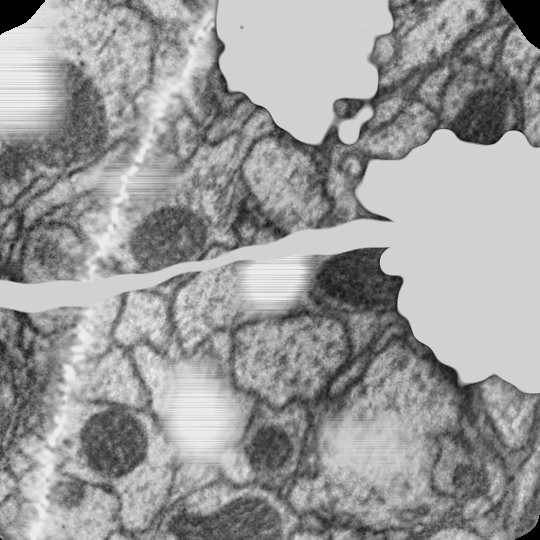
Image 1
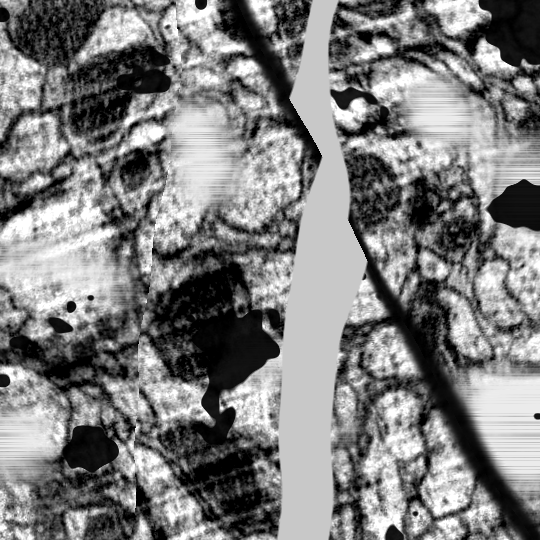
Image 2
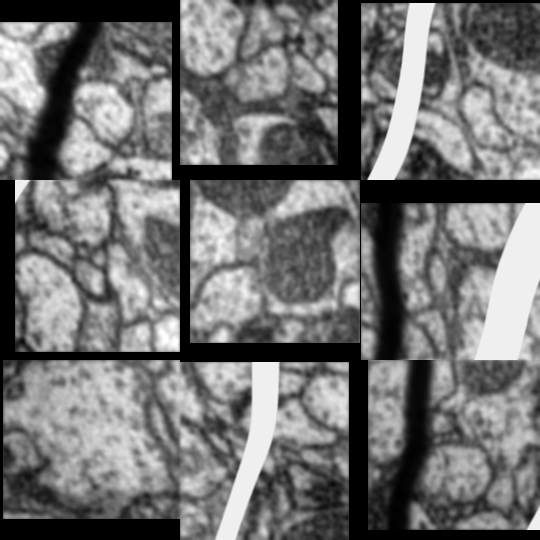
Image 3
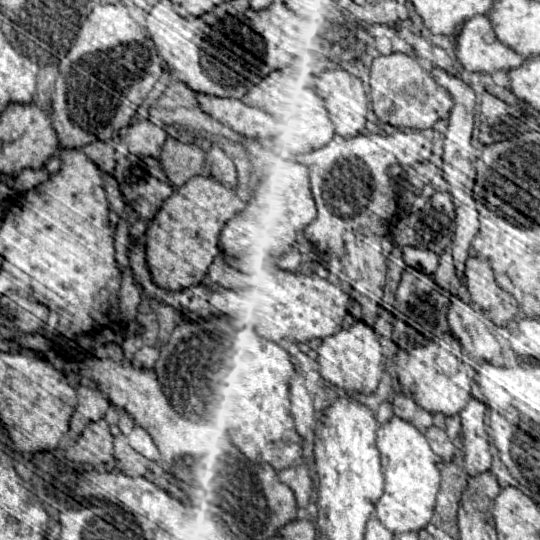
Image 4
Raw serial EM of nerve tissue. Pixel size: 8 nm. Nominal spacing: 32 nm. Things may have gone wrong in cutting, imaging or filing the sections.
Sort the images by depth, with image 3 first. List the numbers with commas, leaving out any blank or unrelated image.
3, 1, 2, 4

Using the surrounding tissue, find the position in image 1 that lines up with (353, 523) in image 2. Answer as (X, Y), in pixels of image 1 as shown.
(470, 43)

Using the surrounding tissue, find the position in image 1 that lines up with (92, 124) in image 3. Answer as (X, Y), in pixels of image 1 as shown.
(110, 322)

